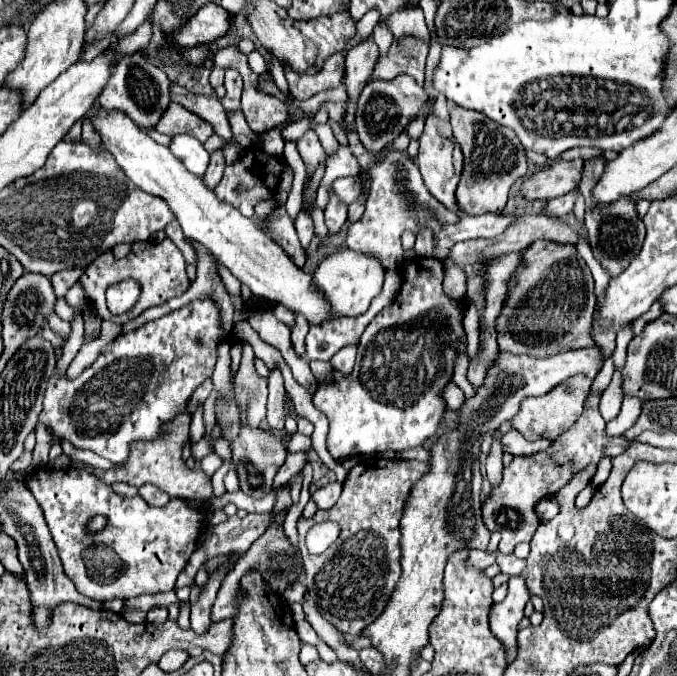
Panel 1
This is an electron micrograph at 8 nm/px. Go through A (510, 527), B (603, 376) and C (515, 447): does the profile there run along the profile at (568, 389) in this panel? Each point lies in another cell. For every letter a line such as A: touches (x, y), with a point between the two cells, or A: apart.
A: touches (575, 422)
B: touches (590, 388)
C: touches (527, 439)

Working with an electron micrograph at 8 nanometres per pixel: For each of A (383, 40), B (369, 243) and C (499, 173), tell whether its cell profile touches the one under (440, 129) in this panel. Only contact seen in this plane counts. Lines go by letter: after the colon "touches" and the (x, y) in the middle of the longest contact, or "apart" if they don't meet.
A: apart
B: touches (429, 191)
C: touches (462, 160)

